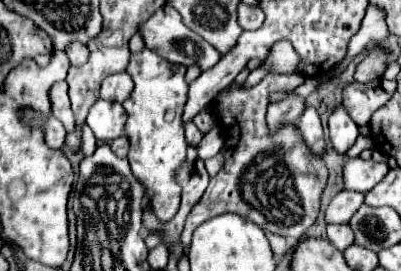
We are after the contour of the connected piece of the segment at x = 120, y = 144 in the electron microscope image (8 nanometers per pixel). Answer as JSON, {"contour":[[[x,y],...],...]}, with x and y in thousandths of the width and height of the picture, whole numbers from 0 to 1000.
{"contour":[[[299,498],[299,506],[289,506],[289,513],[274,513],[274,520],[244,520],[244,535],[254,535],[254,528],[274,535],[274,550],[279,550],[294,579],[314,579],[314,572],[319,572],[319,520],[314,520],[309,498]]]}

